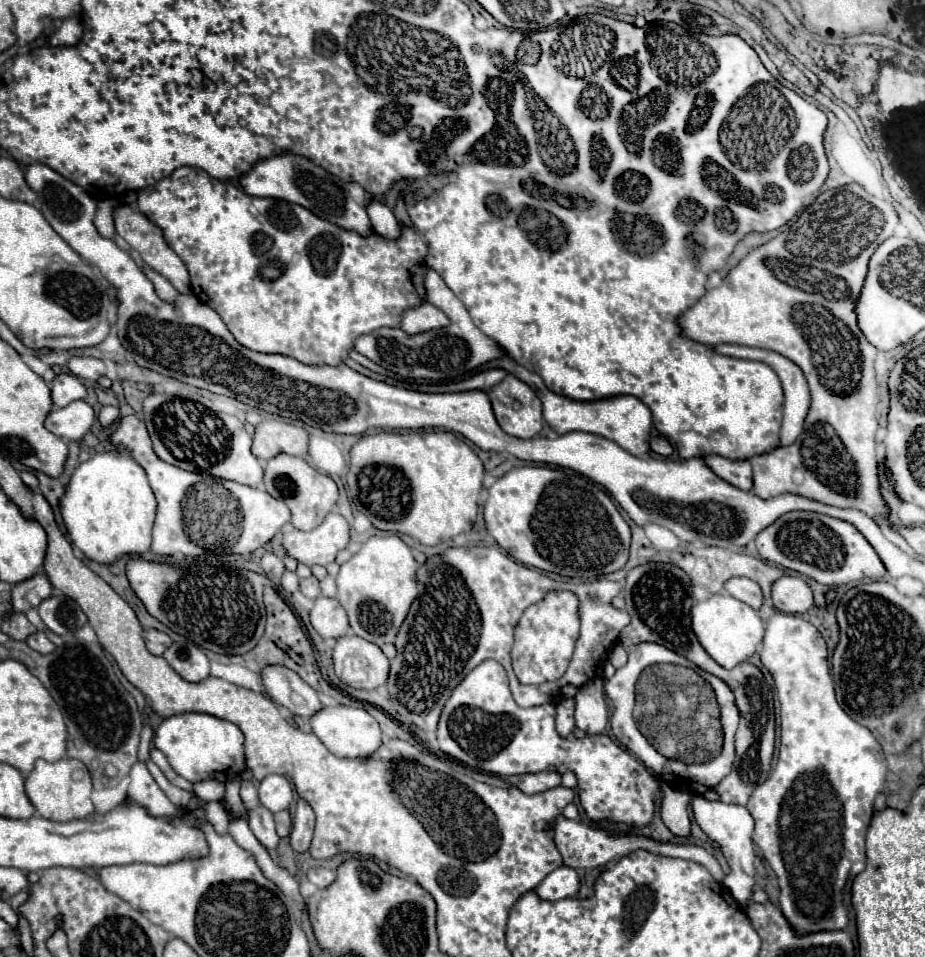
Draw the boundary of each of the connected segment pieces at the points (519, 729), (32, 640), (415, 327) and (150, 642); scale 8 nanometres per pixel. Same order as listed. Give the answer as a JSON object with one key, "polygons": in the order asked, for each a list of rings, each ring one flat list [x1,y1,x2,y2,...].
{"polygons":[[[487,659,481,665,477,665,453,691,451,699,443,707,441,721,437,727,437,741,443,753,447,753,453,759,459,759,471,769,493,773,493,775,523,775,523,773,541,773,541,771,553,771,553,773,565,773,571,771,577,777,579,787,579,801,585,809,585,815,591,821,611,821,611,823,625,823,629,827,645,827,653,821,655,815,655,793,661,791,659,779,637,759,633,759,625,749,621,749,609,735,585,735,581,739,577,737,561,737,557,733,555,725,555,705,547,703,539,707,521,709,511,693,509,693,509,681,505,675,505,669,493,661]],[[37,631,37,633,33,633,33,635,29,635,27,639,25,639,25,643,31,647,31,649,35,649,35,651,39,651,39,653,51,653,53,649,55,649,55,645,47,639,47,635,43,633,43,631]],[[423,301,417,307,409,307,401,313,401,329,409,335,447,327,447,325,449,325,447,315,441,309,437,309,435,305,431,305,429,301]],[[147,629,147,631,143,633,143,639,145,639,147,649,149,649,153,655,163,655,163,651,173,643,173,641,169,639,169,635,165,635,165,633,157,631,157,629]]]}

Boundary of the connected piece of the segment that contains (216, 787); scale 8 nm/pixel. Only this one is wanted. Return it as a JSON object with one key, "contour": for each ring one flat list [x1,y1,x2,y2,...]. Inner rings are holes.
{"contour":[[207,779,207,781,199,781,199,783,195,783,193,793,197,793,201,801,219,801,219,799,223,799,225,785,219,783,219,781,211,781,211,779]]}

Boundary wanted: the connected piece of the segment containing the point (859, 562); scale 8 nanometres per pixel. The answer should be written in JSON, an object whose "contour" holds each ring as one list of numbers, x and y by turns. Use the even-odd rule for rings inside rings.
{"contour":[[791,511,781,515,755,537,755,545,763,559,829,587,859,579,879,581,887,575,883,561,855,525,815,511]]}

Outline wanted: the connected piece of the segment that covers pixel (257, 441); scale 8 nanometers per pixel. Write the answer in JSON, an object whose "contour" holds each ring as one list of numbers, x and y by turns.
{"contour":[[265,419,257,425,253,435,253,453,257,459,267,461,279,453,305,457,307,455,309,433,293,423,281,423,275,419]]}

